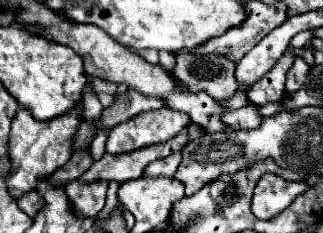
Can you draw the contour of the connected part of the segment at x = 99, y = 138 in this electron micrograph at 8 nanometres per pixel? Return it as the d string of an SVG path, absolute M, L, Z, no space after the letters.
M98 128L97 133L95 135L94 140L91 144L91 151L92 156L94 157L94 161L98 161L101 159L101 157L104 155L105 151L105 145L107 140L107 134L108 132Z

